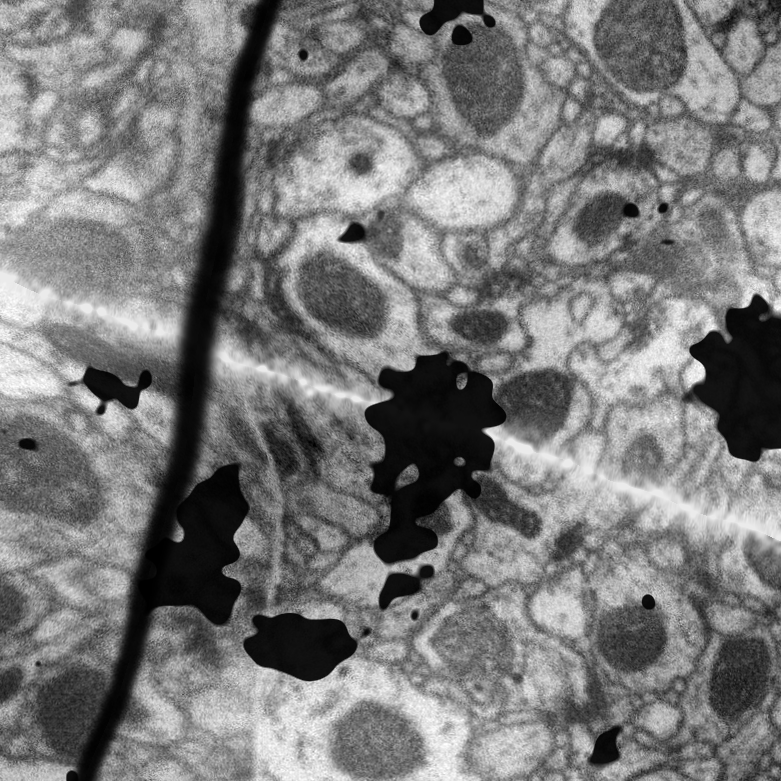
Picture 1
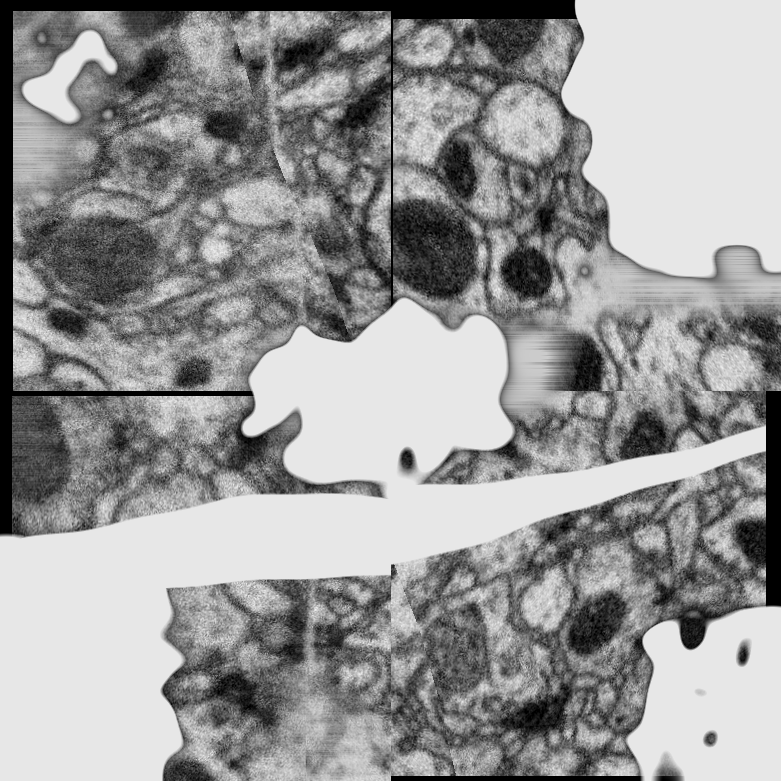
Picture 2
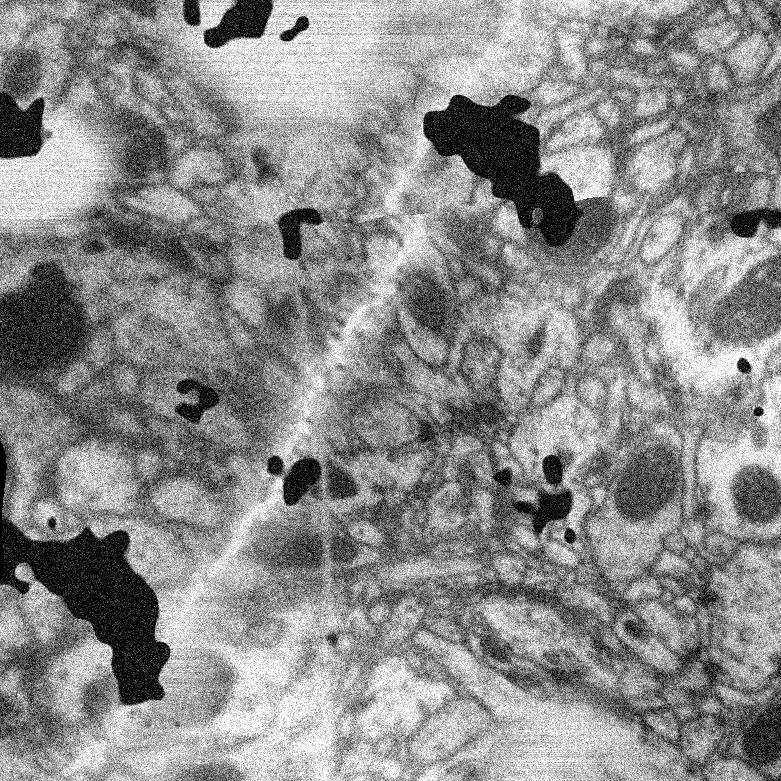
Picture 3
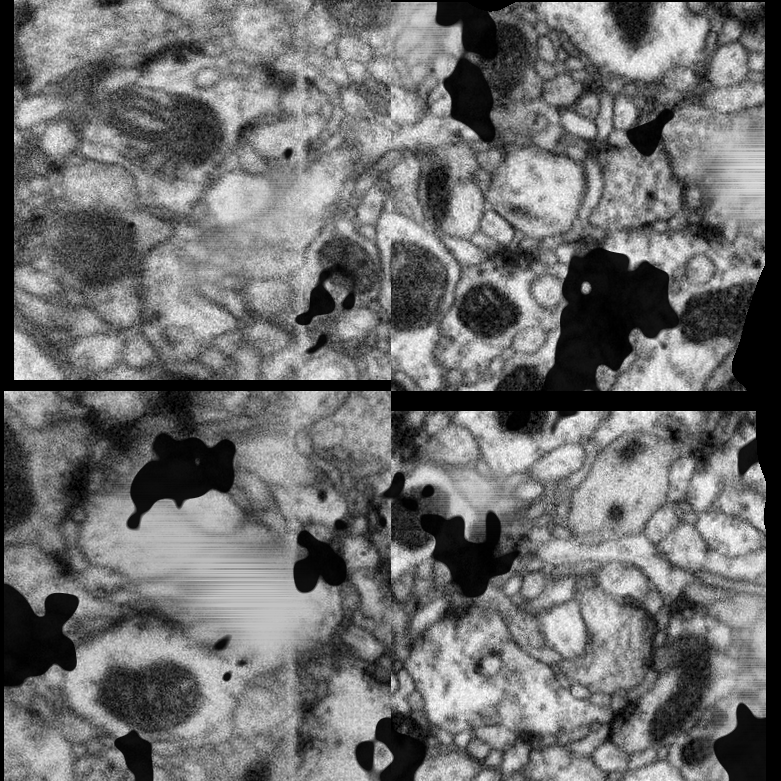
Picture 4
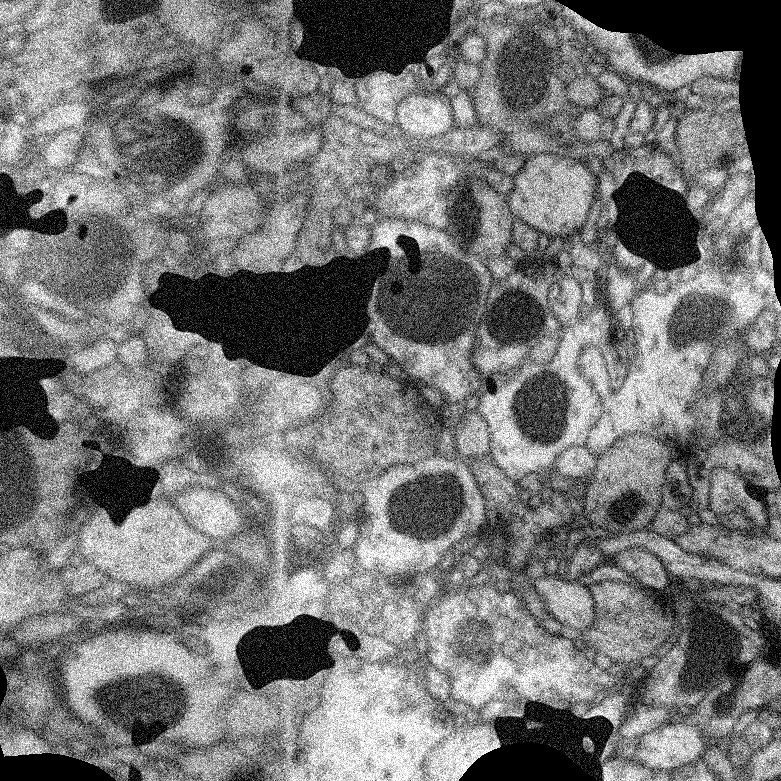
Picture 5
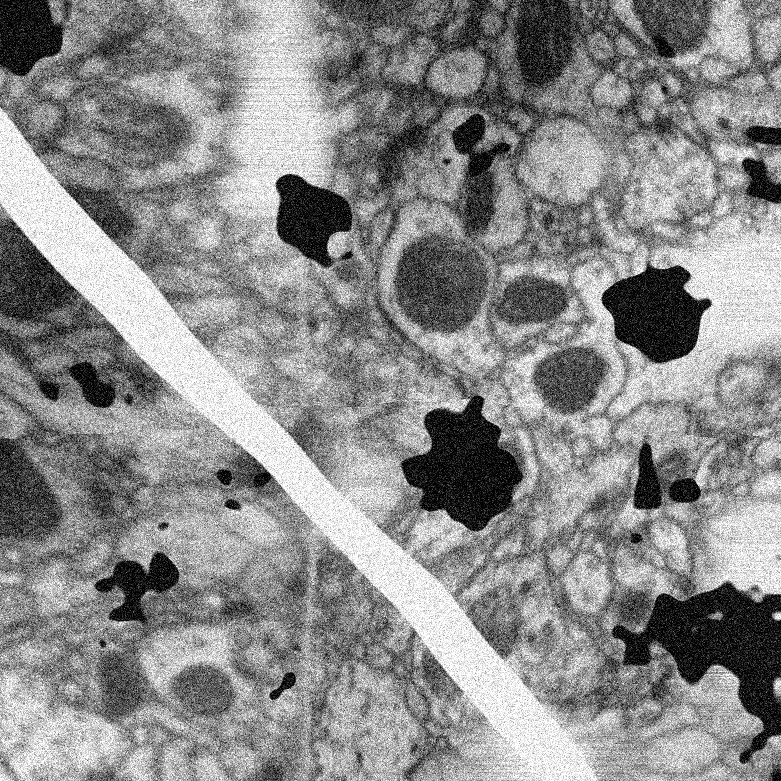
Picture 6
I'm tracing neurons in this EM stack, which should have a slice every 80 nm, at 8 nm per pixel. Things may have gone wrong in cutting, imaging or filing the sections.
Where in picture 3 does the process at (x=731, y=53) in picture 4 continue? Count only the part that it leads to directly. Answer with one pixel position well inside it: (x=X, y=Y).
(x=747, y=59)

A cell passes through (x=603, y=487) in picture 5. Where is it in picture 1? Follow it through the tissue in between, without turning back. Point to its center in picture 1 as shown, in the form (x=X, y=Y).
(x=644, y=441)

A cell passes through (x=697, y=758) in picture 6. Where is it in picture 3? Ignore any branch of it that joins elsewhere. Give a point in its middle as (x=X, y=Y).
(x=732, y=777)

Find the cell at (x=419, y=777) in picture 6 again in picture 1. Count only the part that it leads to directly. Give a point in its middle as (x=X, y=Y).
(x=512, y=752)

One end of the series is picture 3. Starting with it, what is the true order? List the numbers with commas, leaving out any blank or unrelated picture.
3, 4, 5, 6, 2, 1

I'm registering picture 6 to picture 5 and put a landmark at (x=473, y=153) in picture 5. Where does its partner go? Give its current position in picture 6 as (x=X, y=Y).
(x=496, y=108)

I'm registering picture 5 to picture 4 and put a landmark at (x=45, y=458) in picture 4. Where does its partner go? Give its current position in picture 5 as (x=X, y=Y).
(x=49, y=453)

